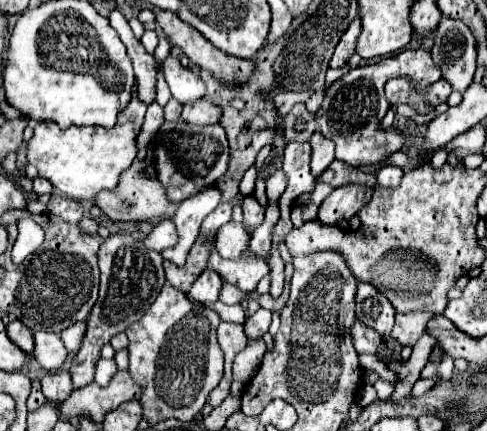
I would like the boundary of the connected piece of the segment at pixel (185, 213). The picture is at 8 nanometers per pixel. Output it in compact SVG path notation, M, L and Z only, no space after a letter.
M206 186L204 190L200 190L200 194L194 194L192 198L186 198L184 202L180 202L176 216L172 220L178 228L180 242L174 248L162 250L160 254L178 266L184 266L184 260L186 260L186 256L188 256L188 252L200 232L202 220L212 210L216 210L216 206L220 202L222 202L222 192L216 186Z

